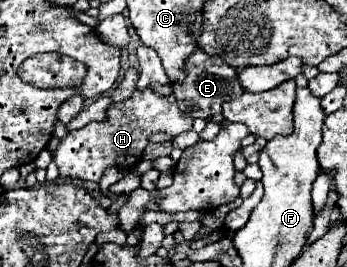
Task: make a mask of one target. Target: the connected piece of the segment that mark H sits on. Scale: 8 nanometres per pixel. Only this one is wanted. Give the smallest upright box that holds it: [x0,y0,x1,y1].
[54,86,192,182]

